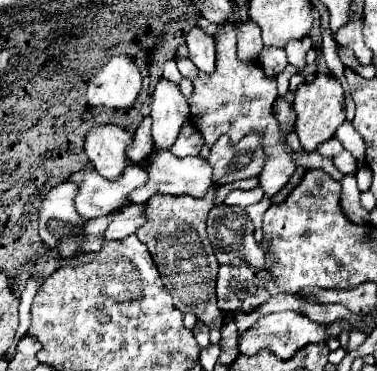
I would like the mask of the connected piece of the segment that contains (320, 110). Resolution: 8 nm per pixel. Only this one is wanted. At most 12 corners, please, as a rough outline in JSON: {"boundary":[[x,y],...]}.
{"boundary":[[334,77],[302,83],[294,99],[296,133],[306,153],[346,121]]}

